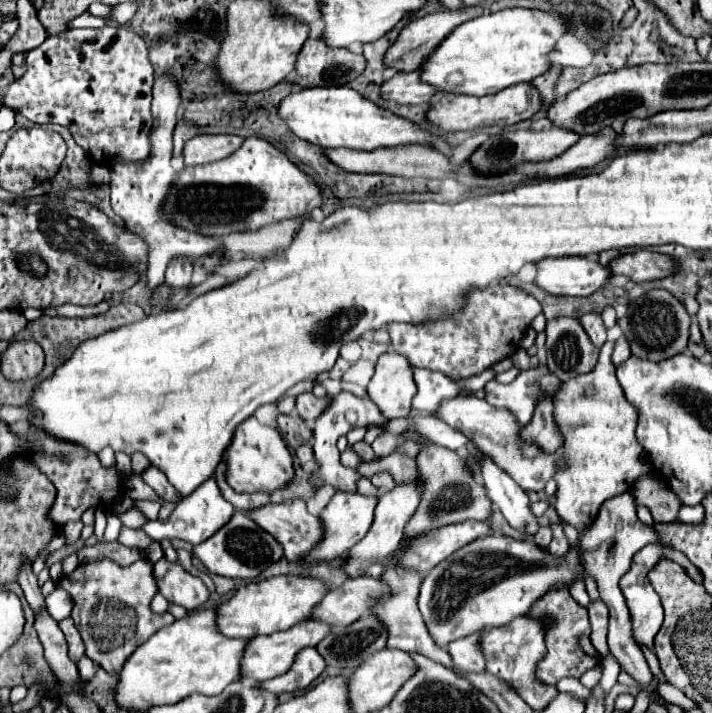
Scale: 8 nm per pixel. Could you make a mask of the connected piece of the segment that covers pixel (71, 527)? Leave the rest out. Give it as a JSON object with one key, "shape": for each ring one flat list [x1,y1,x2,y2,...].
{"shape":[[75,521,75,523,69,523,69,525,65,525,65,527,63,527,65,537,67,537,67,545,73,545,73,543,79,539,81,527,83,527,83,523,81,523,81,521]]}

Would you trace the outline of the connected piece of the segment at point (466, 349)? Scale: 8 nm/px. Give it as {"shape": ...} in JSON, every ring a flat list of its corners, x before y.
{"shape":[[497,283,491,285,489,289,477,289,469,295,469,305,457,313,457,317,447,317,445,321,437,321,437,325,387,325,387,331,391,335,391,345,393,349,407,357,411,365,417,367,429,367,433,371,443,371,455,379,477,375,491,367,493,363,505,359,509,353,513,353,519,347,521,335,525,329,531,325,531,321,541,313,541,303,525,293,519,287,507,285,507,283]]}

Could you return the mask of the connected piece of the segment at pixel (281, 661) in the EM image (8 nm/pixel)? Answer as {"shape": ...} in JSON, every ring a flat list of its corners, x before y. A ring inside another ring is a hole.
{"shape":[[309,619,309,621,303,621,301,625,295,625,293,629,255,637,249,641,249,649,245,649,245,657,241,661,241,673,243,673,243,677,251,677,255,681,265,681,265,679,273,679,277,675,283,675,289,671,289,665,293,665,295,655,301,649,315,647,329,633,331,633,331,625,327,625,319,619]]}

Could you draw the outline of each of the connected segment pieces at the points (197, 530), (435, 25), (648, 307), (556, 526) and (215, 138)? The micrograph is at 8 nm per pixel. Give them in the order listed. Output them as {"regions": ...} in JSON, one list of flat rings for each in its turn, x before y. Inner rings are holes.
{"regions":[[[209,477,209,481,205,481,201,487,197,487,189,497,181,499,175,507,175,511,171,513,167,523,161,521,147,521,141,529,153,539,153,541,163,541,163,539,183,539,189,541,191,545,199,545,205,539,209,539,213,533,217,533,233,515,233,505,229,505,215,483,215,477]],[[481,5,477,7,469,7,469,9,457,9,457,11,439,11,439,13,431,13,431,15,425,15,421,19,413,19,411,23,407,23,401,31,401,35,397,37,397,41,391,45,389,53,385,55,385,63,387,67,395,67,397,71,413,71,413,69,419,69,423,65,423,61,439,47,439,43,461,23,469,21,469,19,475,19,479,15,483,15,485,9]],[[653,289,629,303,627,315,619,319,619,325,631,343,633,355,645,357,649,361,661,361,685,351,689,339,689,321,691,319,679,299,675,299,669,291]],[[551,523,549,525,551,531,553,531,553,539,551,539,551,545,549,545,549,551,553,555,561,555,561,553,567,553,569,549,569,541,565,537,565,531,563,531,563,523]],[[195,135,185,143,185,165,205,165,235,153,243,143,239,135]]]}

